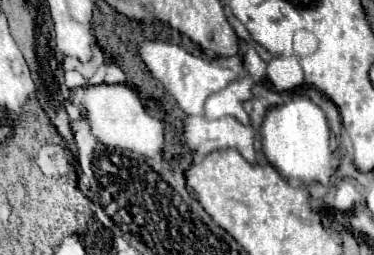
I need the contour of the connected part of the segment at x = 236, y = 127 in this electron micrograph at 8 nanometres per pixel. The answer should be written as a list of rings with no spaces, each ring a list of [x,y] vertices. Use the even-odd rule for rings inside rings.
[[[186,117],[184,119],[184,141],[194,157],[206,157],[218,149],[236,149],[248,163],[256,163],[254,129],[250,125],[242,125],[236,117],[222,117],[222,119]]]

